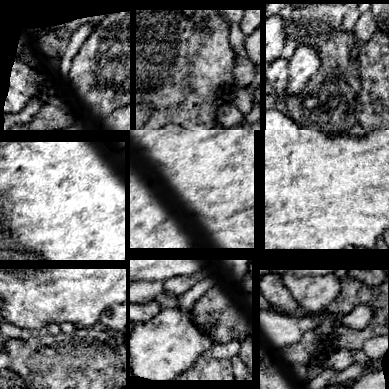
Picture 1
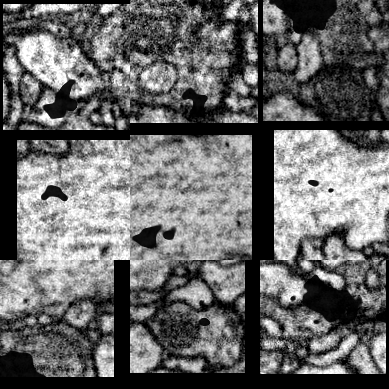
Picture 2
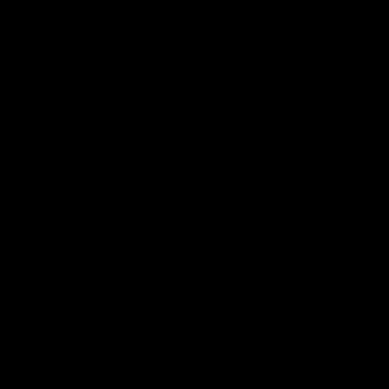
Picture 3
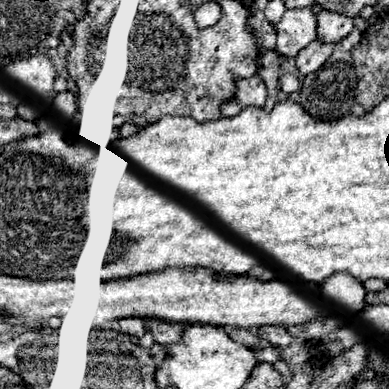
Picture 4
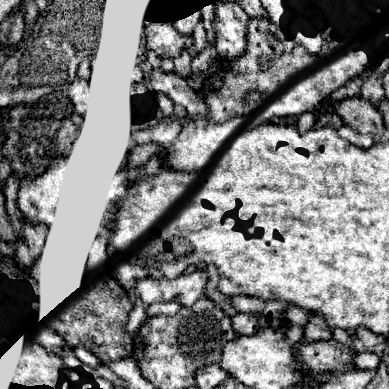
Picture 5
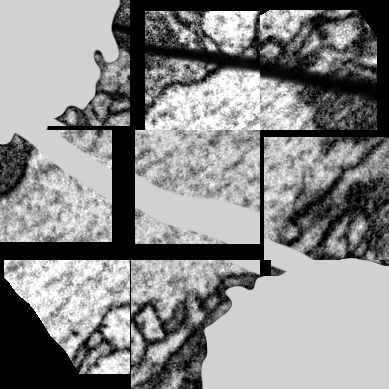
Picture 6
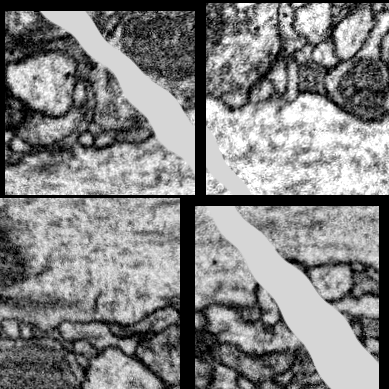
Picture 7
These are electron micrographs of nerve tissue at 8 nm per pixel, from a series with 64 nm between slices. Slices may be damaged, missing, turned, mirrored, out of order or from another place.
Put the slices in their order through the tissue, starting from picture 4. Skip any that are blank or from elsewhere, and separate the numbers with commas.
4, 6, 7, 1, 2, 5

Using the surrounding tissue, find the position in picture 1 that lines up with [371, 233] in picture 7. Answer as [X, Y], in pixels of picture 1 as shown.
[364, 219]

